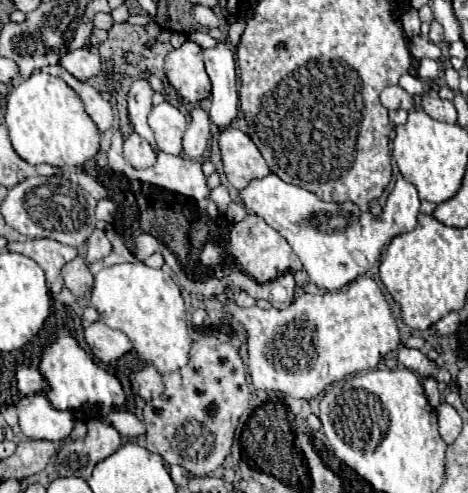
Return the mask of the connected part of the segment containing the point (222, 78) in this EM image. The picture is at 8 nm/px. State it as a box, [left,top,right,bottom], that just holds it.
[204,42,238,128]

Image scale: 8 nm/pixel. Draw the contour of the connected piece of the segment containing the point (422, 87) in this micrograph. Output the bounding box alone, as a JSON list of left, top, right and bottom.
[400,74,440,94]

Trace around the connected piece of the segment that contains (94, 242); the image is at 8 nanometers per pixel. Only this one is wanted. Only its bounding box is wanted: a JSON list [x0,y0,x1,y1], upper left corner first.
[86,230,112,262]

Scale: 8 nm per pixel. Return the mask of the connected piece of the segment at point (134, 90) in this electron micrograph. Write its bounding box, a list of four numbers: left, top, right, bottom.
[128,78,156,148]

